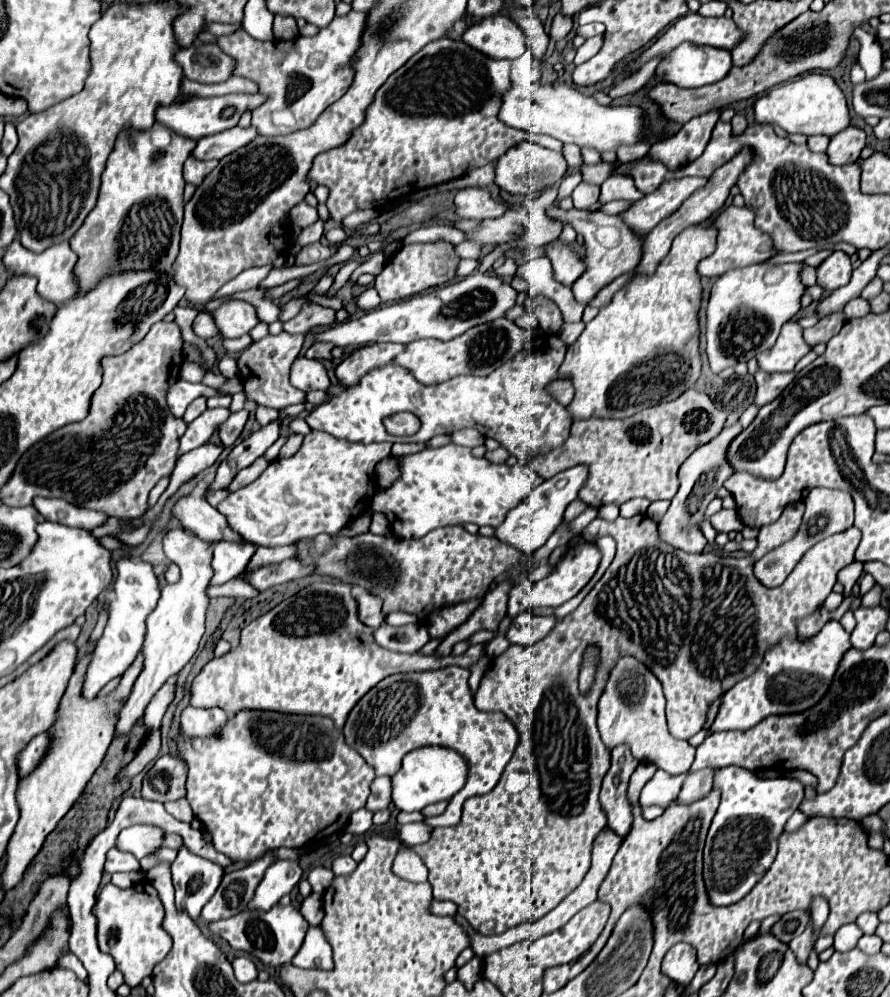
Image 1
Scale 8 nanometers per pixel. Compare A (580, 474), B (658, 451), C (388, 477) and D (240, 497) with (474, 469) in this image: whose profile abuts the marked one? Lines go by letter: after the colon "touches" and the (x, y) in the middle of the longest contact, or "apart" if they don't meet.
A: touches (518, 504)
B: touches (535, 471)
C: touches (398, 473)
D: touches (371, 499)

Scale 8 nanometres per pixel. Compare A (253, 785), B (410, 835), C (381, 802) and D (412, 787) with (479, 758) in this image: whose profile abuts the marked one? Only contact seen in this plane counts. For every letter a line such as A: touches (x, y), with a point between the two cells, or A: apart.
A: touches (358, 752)
B: touches (428, 824)
C: touches (383, 775)
D: touches (442, 747)

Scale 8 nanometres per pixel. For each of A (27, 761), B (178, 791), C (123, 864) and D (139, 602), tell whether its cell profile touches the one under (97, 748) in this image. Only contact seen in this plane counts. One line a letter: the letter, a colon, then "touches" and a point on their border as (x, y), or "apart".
A: touches (43, 757)
B: apart
C: apart
D: touches (83, 680)

